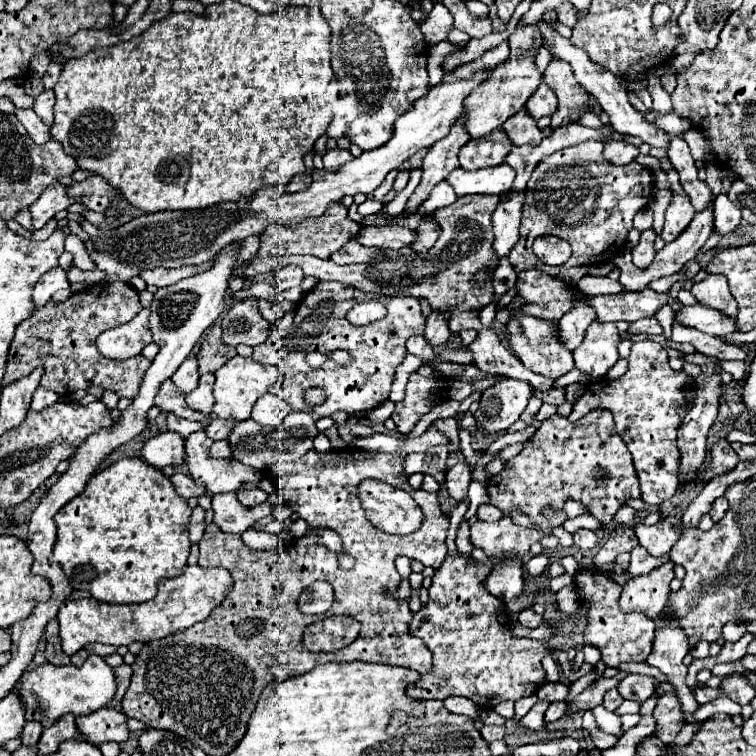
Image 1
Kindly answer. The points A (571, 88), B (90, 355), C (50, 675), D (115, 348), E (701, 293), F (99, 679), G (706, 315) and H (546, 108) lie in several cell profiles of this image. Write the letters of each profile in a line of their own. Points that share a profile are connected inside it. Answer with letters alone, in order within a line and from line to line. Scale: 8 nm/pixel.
A
B
C F
D
E
G
H

